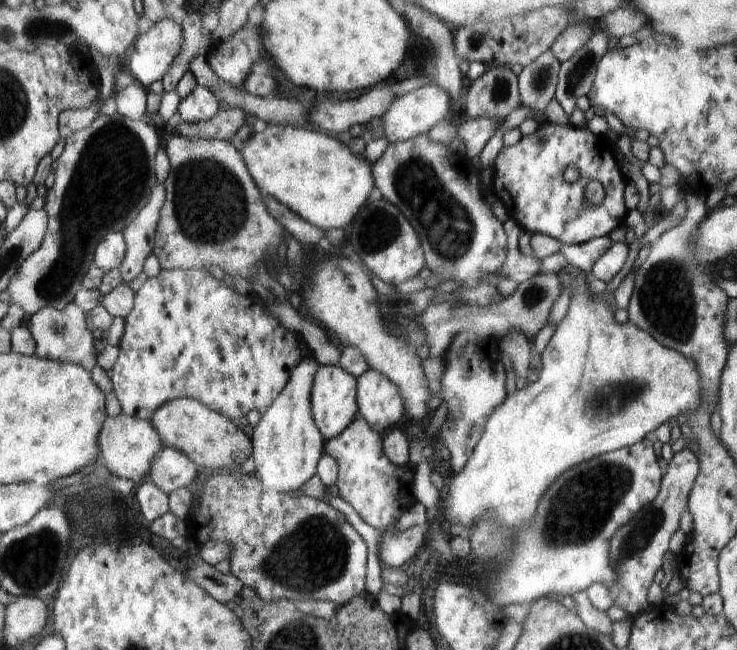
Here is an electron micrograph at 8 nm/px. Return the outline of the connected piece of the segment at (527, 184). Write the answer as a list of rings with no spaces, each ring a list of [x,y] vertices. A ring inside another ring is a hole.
[[[541,122],[536,132],[522,136],[510,147],[502,148],[492,168],[493,176],[489,193],[503,202],[509,216],[530,235],[544,234],[569,245],[579,245],[594,238],[609,236],[612,230],[626,225],[628,212],[624,206],[624,190],[628,180],[610,144],[611,140],[604,133],[598,136],[589,132],[587,128],[575,128],[571,124],[560,126],[560,124]],[[570,164],[579,171],[579,179],[572,184],[564,180],[564,172]],[[590,180],[600,182],[606,190],[600,206],[590,206],[586,202],[586,184],[590,183]]]

